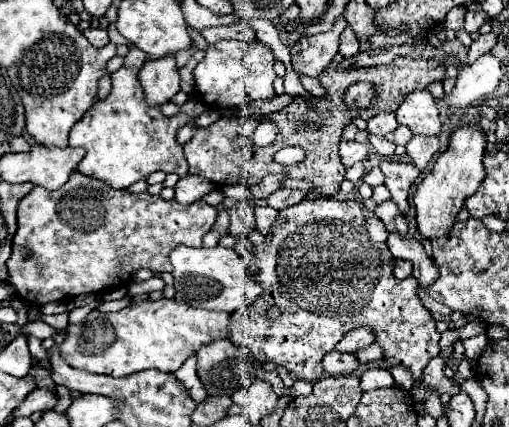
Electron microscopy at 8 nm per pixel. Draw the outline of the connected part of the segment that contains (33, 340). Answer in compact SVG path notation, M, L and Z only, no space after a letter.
M27 335L28 339L28 348L32 356L36 356L38 360L40 360L40 364L46 368L46 356L48 356L48 352L42 348L42 344L40 344L40 339L33 335Z

